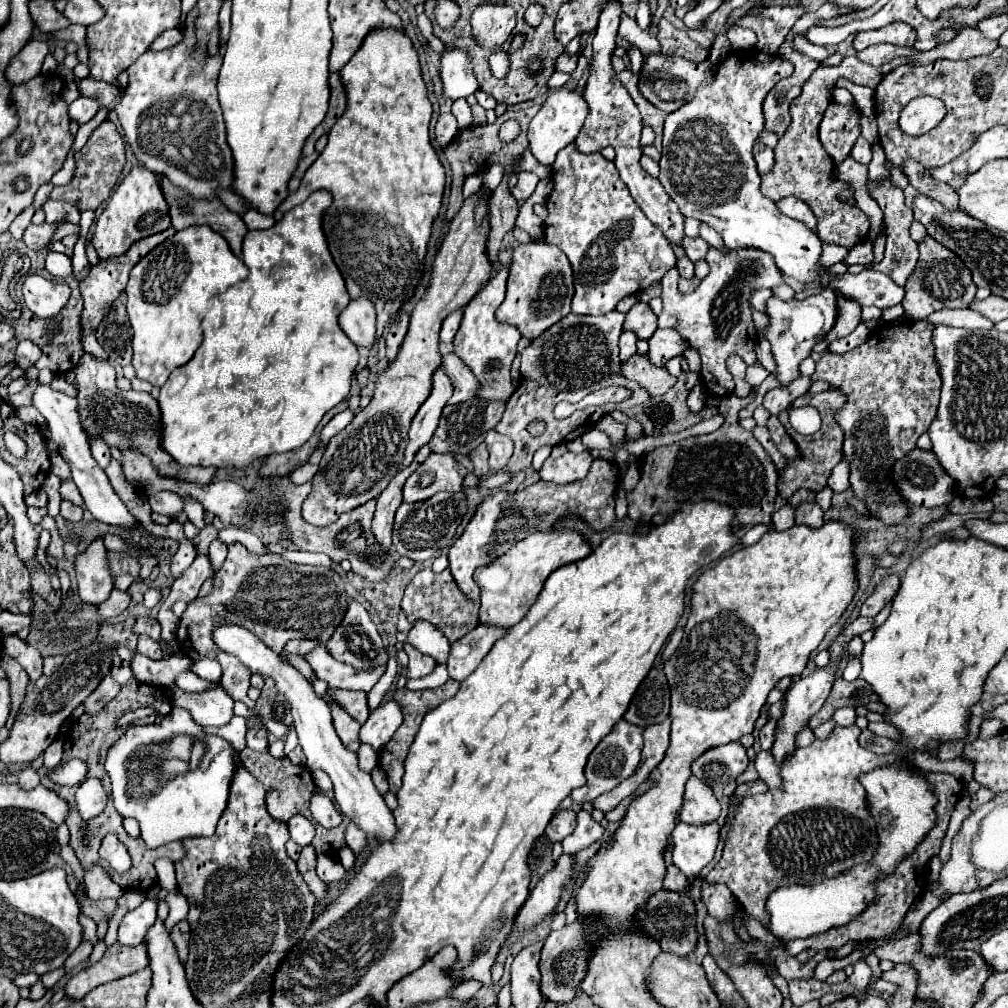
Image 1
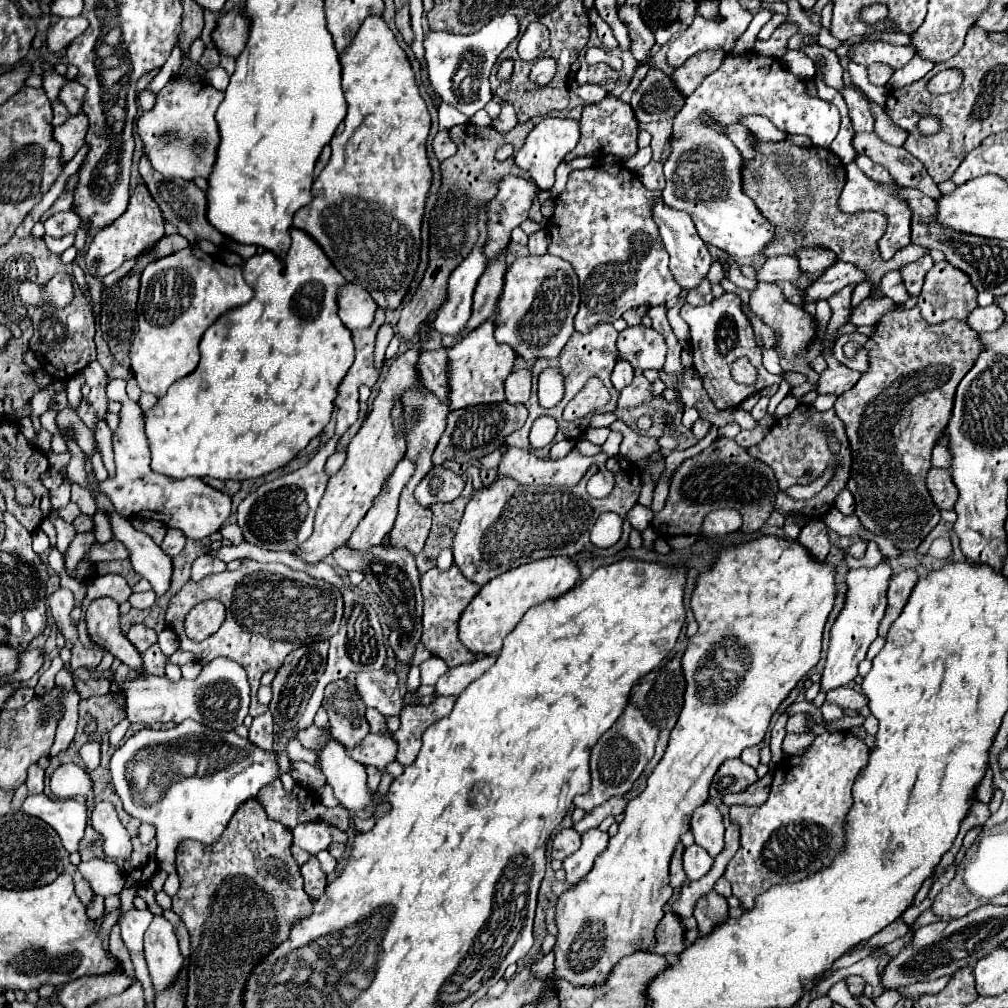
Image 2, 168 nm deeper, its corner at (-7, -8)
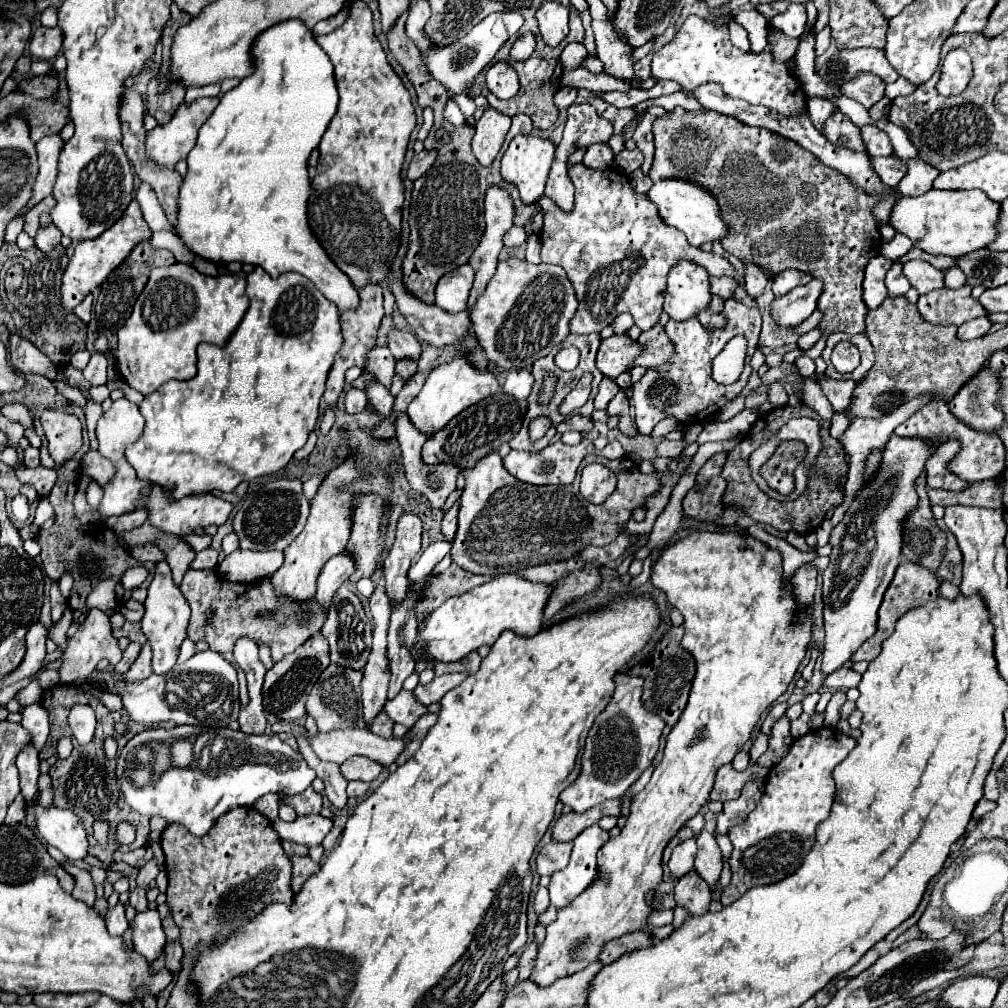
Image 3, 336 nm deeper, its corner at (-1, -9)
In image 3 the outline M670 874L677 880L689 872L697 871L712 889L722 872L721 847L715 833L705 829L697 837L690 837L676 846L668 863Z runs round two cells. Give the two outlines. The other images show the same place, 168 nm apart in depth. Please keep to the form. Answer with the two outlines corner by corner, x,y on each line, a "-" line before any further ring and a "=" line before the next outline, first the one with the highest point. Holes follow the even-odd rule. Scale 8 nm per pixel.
702,829
696,837
696,846
698,852
694,861
694,871
697,871
697,874
713,889
723,868
721,847
715,833
=
693,836
673,849
668,866
670,874
675,880
694,871
694,861
697,852
696,837

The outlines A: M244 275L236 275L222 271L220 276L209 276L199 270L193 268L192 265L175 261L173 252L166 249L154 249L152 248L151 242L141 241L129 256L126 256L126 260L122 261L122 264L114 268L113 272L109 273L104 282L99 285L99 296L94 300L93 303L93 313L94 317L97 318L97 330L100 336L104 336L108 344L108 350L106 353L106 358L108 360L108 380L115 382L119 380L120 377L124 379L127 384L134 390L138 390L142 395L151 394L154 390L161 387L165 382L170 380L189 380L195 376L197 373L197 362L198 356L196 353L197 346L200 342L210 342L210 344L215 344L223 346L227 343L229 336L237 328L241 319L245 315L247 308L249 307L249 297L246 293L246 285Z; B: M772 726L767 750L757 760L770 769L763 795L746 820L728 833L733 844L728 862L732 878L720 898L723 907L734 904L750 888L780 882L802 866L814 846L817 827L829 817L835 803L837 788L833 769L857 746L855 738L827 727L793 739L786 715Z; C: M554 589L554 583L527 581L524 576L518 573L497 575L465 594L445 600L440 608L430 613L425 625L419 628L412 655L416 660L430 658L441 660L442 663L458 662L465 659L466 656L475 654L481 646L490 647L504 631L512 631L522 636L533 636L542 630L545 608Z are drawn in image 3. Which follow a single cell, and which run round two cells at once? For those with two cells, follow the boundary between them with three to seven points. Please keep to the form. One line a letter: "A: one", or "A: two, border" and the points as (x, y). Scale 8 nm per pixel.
A: two, border (176, 261), (151, 269), (132, 305), (130, 315), (116, 332), (115, 361), (120, 376)
B: two, border (794, 739), (787, 753), (770, 769)
C: one

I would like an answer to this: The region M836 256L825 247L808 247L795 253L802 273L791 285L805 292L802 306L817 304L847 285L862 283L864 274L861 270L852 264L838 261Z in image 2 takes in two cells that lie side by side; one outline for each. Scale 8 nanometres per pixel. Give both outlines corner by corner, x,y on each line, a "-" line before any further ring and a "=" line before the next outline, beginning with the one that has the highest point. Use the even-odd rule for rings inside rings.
825,247
800,249
795,253
795,257
797,257
802,273
797,280
791,282
791,285
804,291
837,262
836,256
831,249
825,249
=
838,261
829,268
822,277
804,290
803,304
818,303
828,299
833,293
838,293
843,287
851,284
860,284
864,274
852,264

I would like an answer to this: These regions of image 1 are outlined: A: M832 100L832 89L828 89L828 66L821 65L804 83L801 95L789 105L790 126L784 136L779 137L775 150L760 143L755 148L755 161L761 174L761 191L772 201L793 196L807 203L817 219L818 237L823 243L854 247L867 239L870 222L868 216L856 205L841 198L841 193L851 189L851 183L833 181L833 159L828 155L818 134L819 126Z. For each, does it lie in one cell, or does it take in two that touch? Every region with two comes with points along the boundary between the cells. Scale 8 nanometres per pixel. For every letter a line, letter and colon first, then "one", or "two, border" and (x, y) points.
A: two, border (774, 150), (774, 166), (769, 172), (761, 175)

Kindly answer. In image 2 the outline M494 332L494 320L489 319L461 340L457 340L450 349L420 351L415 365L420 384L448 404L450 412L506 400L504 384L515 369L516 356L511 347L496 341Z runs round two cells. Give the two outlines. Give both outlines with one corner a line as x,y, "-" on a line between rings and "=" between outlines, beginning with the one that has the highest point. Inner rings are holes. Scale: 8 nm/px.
489,319
477,329
467,333
447,352
447,386
449,411
489,403
501,403
506,400
505,380
515,369
515,351
511,347
496,341
494,320
=
444,348
435,351
422,350
416,359
415,370
419,374
420,384
439,396
443,403
449,404
446,362
447,352

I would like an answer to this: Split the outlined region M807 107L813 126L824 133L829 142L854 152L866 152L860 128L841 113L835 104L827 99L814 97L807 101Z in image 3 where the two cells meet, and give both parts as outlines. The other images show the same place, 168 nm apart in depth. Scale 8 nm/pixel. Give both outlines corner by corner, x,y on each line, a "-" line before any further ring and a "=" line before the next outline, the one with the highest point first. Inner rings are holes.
814,97
807,101
808,115
811,119
813,126
824,133
824,128
828,117
834,115
834,113
840,112
838,107
827,99
820,97
=
841,111
828,117
824,135
832,144
842,145
842,148
852,149
854,152
866,152
860,128

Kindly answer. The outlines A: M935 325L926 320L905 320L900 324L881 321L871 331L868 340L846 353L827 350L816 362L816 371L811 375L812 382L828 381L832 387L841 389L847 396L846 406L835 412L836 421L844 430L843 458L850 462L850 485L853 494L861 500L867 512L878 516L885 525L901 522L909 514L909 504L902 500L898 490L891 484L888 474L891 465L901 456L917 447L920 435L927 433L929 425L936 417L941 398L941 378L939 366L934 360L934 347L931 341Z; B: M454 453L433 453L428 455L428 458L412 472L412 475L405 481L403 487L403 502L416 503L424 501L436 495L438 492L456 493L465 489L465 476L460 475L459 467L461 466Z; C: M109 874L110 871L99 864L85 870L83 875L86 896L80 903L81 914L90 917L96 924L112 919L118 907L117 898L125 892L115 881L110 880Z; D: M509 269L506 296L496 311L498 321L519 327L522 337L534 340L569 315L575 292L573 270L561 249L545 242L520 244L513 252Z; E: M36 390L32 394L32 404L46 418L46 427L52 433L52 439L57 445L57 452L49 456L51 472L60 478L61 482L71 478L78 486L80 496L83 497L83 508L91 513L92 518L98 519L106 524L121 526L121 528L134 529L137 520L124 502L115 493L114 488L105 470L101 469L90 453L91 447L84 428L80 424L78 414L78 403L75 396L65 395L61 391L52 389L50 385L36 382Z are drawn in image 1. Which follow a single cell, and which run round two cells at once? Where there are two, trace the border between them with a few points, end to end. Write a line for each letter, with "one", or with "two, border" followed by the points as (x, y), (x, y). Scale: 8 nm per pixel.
A: one
B: one
C: two, border (87, 895), (92, 901), (99, 901), (109, 897), (116, 898)
D: one
E: two, border (58, 451), (59, 455), (69, 466), (71, 477)

